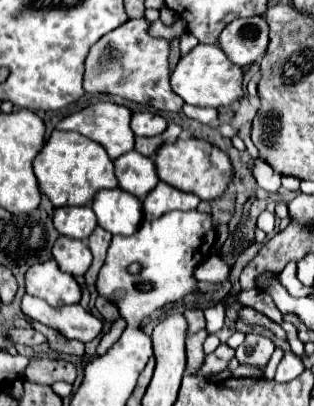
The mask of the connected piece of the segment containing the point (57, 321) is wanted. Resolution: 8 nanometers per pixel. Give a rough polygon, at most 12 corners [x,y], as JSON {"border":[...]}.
{"border":[[24,295],[20,307],[30,319],[82,343],[104,325],[80,303],[50,307]]}

